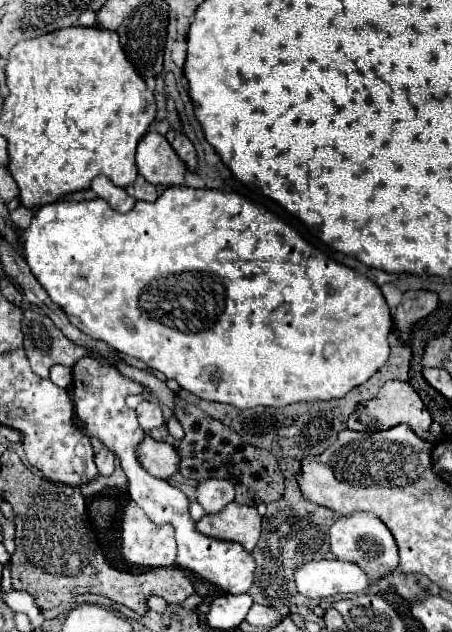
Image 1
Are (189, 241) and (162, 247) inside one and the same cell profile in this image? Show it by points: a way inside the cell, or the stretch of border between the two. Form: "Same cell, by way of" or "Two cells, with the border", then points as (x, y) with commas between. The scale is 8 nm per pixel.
Same cell, by way of (172, 239)

